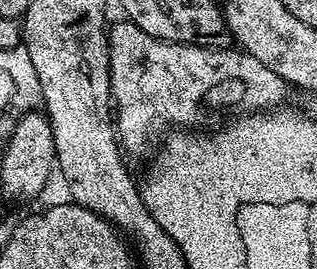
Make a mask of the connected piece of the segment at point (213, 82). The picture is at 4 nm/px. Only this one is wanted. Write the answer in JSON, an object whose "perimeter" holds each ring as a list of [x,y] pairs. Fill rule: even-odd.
{"perimeter":[[[120,22],[107,31],[109,72],[115,130],[122,152],[130,160],[148,160],[162,146],[165,127],[196,128],[208,111],[234,107],[237,113],[256,113],[286,102],[283,77],[243,50],[168,43],[143,33],[134,23]]]}

